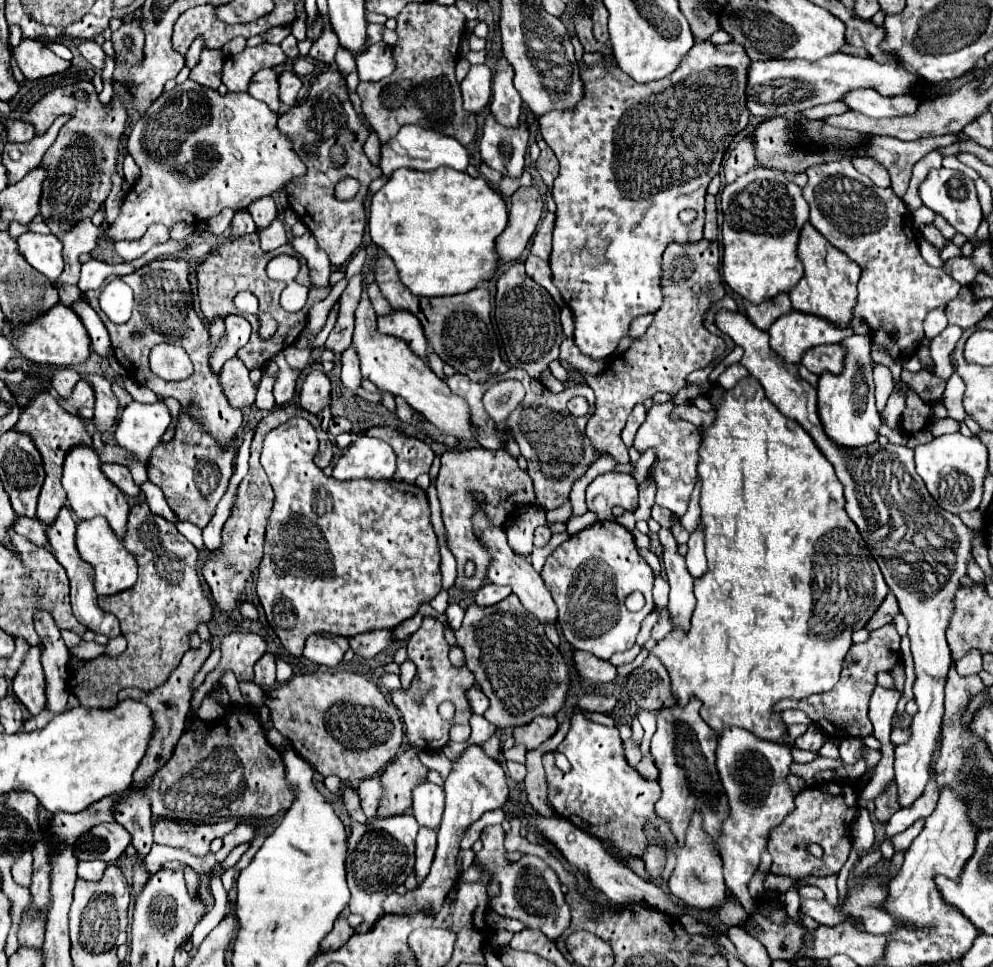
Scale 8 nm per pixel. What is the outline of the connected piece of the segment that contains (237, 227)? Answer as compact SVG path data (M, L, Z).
M247 209L235 211L235 217L231 221L231 235L241 237L241 235L247 235L251 231L255 231L255 223L253 223L251 213Z

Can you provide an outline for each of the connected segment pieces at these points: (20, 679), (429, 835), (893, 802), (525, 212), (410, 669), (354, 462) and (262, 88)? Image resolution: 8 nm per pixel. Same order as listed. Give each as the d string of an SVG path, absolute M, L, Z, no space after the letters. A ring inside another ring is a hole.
M31 647L29 655L27 655L27 659L23 663L23 667L19 669L17 677L13 679L13 693L29 709L31 715L39 715L39 711L47 703L45 675L43 675L39 657L41 657L39 649Z
M421 827L419 835L417 835L417 861L415 861L415 873L417 873L417 883L425 879L425 875L429 873L433 855L435 855L435 847L437 847L437 831L429 829L429 827Z
M895 781L887 787L887 791L879 797L879 801L875 801L875 817L879 819L879 821L887 821L897 809L899 809L899 805L897 805L897 787L895 787Z
M519 187L511 197L507 229L495 241L497 265L519 259L543 215L543 199L535 187Z
M407 660L401 665L399 665L400 668L400 680L401 685L404 689L407 689L415 676L416 673L416 667L413 662Z
M359 433L351 447L339 457L333 467L333 477L349 479L393 479L397 471L397 457L389 443Z
M263 69L249 83L249 95L267 103L273 113L279 113L279 95L277 95L277 71Z

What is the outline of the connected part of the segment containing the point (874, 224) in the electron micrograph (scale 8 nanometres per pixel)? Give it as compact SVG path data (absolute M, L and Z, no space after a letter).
M849 159L821 163L805 173L809 181L803 187L803 197L811 207L811 225L863 267L853 317L869 327L873 343L883 347L891 359L911 357L923 339L923 319L927 313L945 307L957 297L961 285L943 269L925 263L913 233L911 213L891 187L875 187L873 181L855 171Z

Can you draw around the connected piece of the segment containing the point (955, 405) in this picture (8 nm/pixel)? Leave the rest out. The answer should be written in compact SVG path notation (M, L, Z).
M955 373L949 377L947 381L947 387L945 387L945 393L943 393L943 405L949 413L951 419L955 421L963 421L965 419L965 409L963 409L963 393L965 393L965 383L963 379Z

